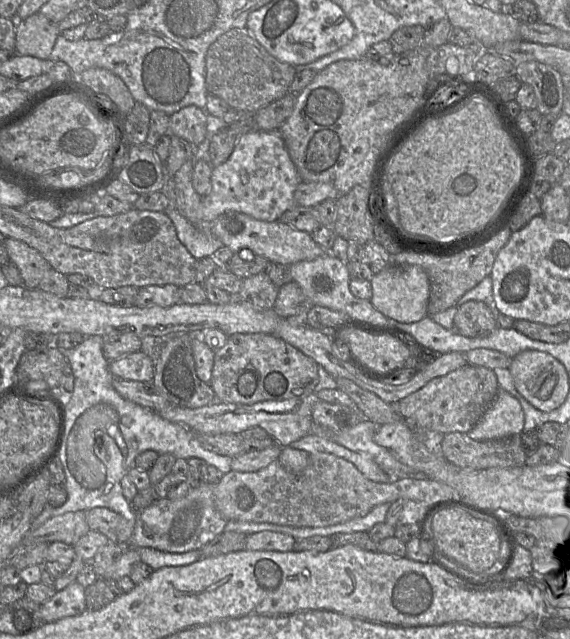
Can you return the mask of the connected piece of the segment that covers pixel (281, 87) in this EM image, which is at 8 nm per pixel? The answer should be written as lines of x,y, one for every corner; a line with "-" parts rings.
247,27
233,28
222,34
206,54
208,93
223,99
230,107
247,112
256,112
287,94
296,74
295,66
272,56

